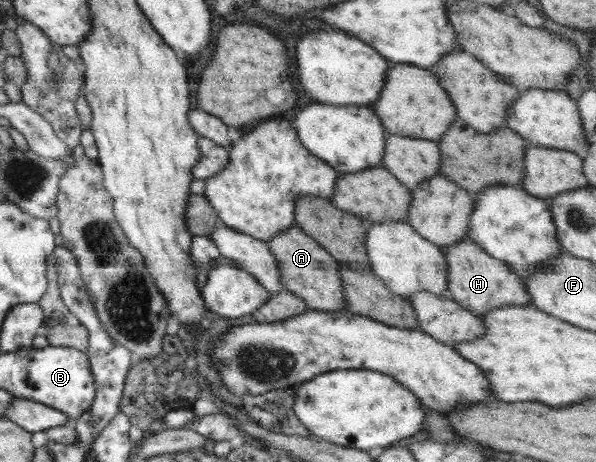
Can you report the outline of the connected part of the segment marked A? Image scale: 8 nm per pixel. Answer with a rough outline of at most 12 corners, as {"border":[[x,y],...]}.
{"border":[[294,225],[269,240],[286,290],[346,310],[340,264]]}

